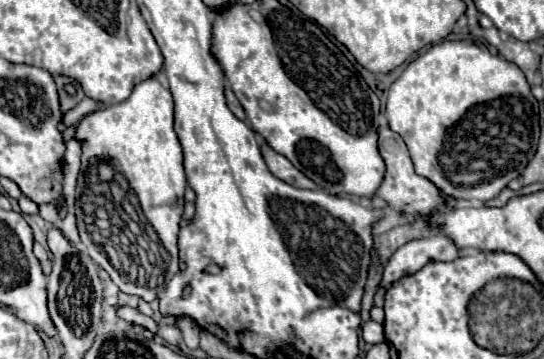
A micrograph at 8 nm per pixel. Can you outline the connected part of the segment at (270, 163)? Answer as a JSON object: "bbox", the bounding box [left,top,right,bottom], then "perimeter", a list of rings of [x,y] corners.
{"bbox":[261,145,315,189],"perimeter":[[[263,145],[261,153],[263,153],[263,159],[265,159],[269,171],[277,179],[281,179],[281,181],[285,181],[285,183],[289,183],[293,187],[299,187],[299,189],[315,189],[315,183],[311,179],[301,175],[301,171],[297,171],[283,155],[275,153],[269,145]]]}

